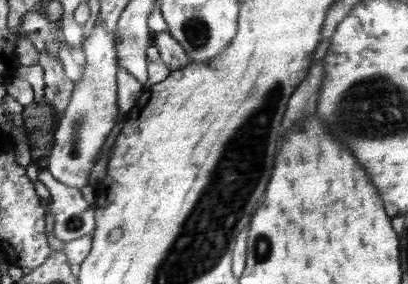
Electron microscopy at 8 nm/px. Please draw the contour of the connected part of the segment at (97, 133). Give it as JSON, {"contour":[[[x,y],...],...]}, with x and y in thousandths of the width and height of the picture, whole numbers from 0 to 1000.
{"contour":[[[235,77],[221,130],[203,148],[211,239],[196,285],[181,292],[167,377],[150,398],[142,447],[132,447],[132,518],[118,549],[115,606],[135,630],[199,665],[216,655],[221,599],[260,500],[270,458],[284,444],[289,359],[284,359],[287,137],[265,116],[248,81]]]}

